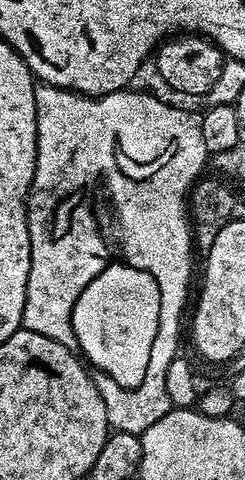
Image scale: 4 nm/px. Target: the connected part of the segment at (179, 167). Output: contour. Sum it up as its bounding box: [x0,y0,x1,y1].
[21,83,207,436]

